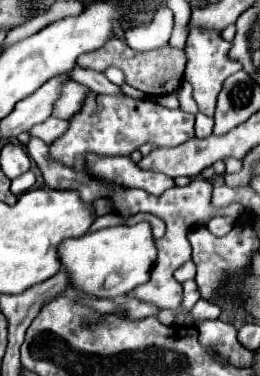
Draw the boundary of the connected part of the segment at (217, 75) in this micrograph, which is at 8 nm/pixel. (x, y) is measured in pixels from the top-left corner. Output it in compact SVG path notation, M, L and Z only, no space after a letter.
M191 28L189 38L187 38L187 46L185 46L187 70L185 70L183 78L185 78L185 82L189 82L193 86L193 98L197 102L197 106L199 106L199 112L205 114L205 116L213 116L217 94L221 92L223 82L231 74L243 70L241 62L237 62L237 60L233 60L229 56L229 50L231 50L231 42L223 40L219 30L197 30L197 28Z

